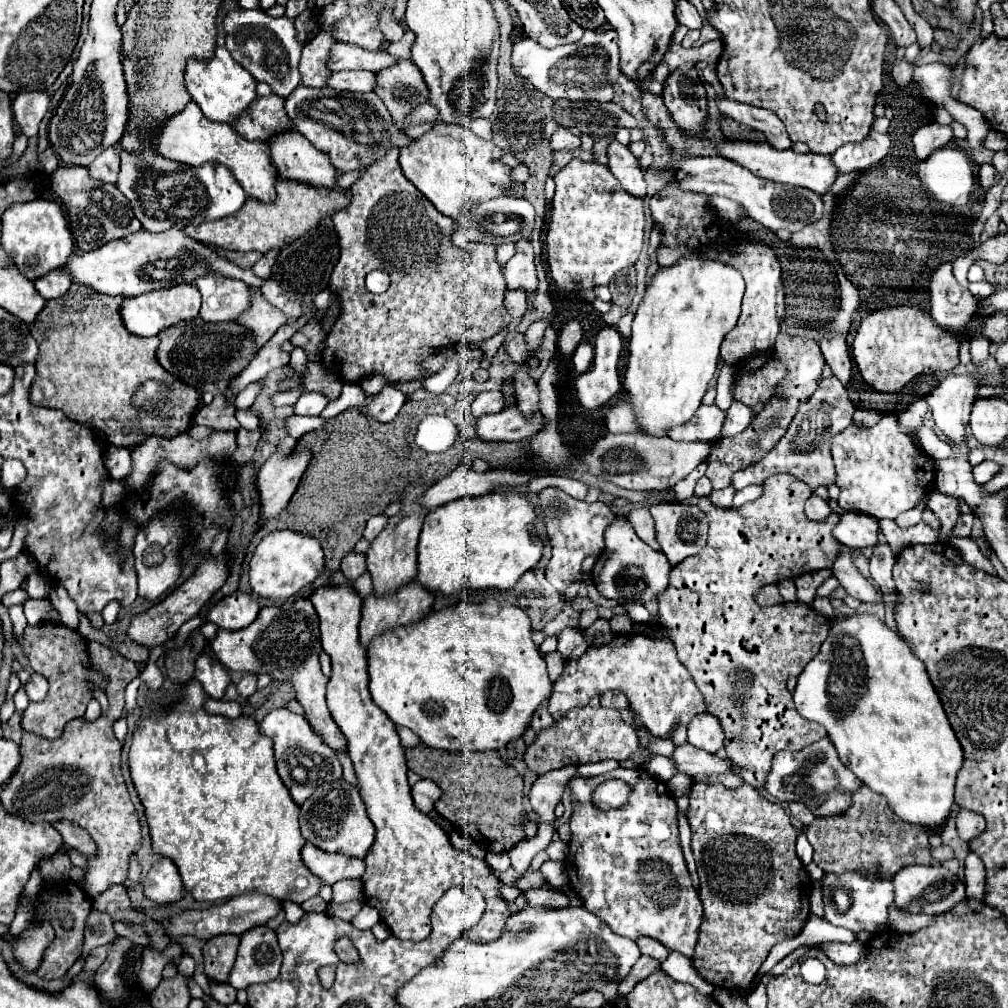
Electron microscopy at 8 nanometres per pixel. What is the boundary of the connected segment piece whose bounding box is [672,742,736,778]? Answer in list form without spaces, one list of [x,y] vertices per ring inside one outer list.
[[[688,742],[678,746],[678,754],[674,754],[672,762],[678,772],[686,772],[690,776],[720,776],[720,774],[736,774],[734,764],[718,758],[716,754],[708,754],[690,746]]]

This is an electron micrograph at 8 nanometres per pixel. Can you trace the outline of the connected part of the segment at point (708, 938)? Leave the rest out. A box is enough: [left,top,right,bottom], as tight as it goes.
[688,782,812,988]

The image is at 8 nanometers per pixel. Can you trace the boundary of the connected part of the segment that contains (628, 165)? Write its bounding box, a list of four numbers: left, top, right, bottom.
[608,140,646,196]

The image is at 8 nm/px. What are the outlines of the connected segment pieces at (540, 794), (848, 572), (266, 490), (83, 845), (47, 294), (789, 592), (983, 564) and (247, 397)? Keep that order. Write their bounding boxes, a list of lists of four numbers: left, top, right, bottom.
[[528,764,578,824],[832,552,884,604],[258,448,312,522],[54,822,98,860],[34,268,72,300],[778,580,798,602],[950,538,996,574],[236,380,262,410]]

